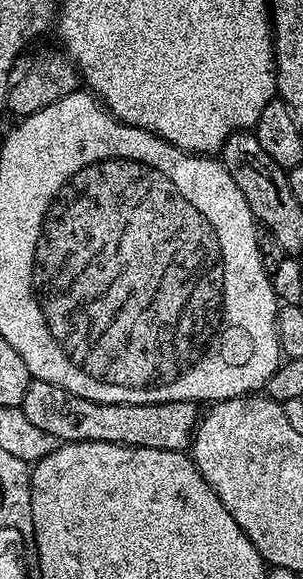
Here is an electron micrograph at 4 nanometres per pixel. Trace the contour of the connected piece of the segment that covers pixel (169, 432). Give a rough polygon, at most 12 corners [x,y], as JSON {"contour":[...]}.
{"contour":[[31,381],[21,407],[62,442],[183,452],[193,402],[100,404]]}

